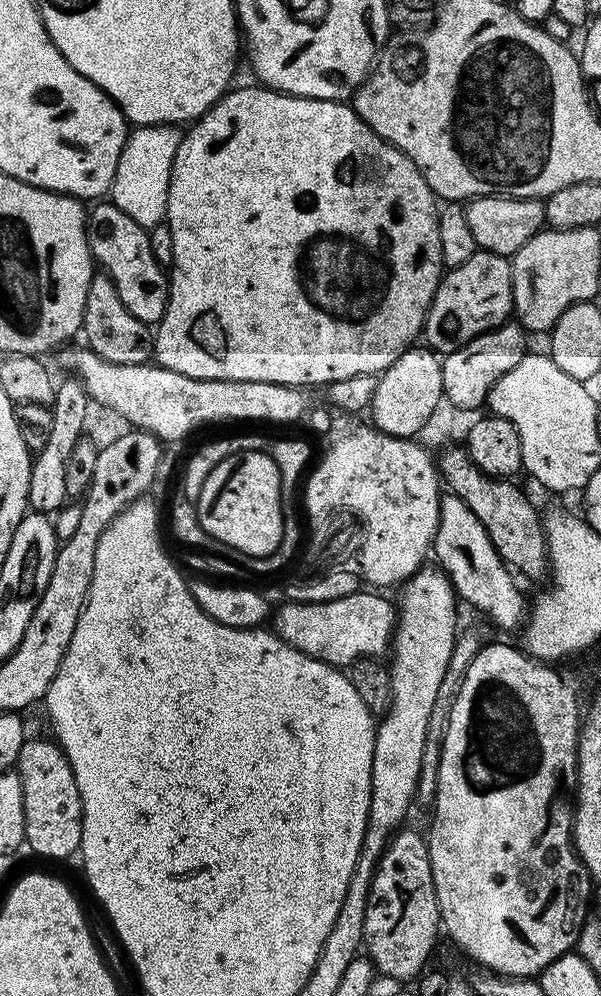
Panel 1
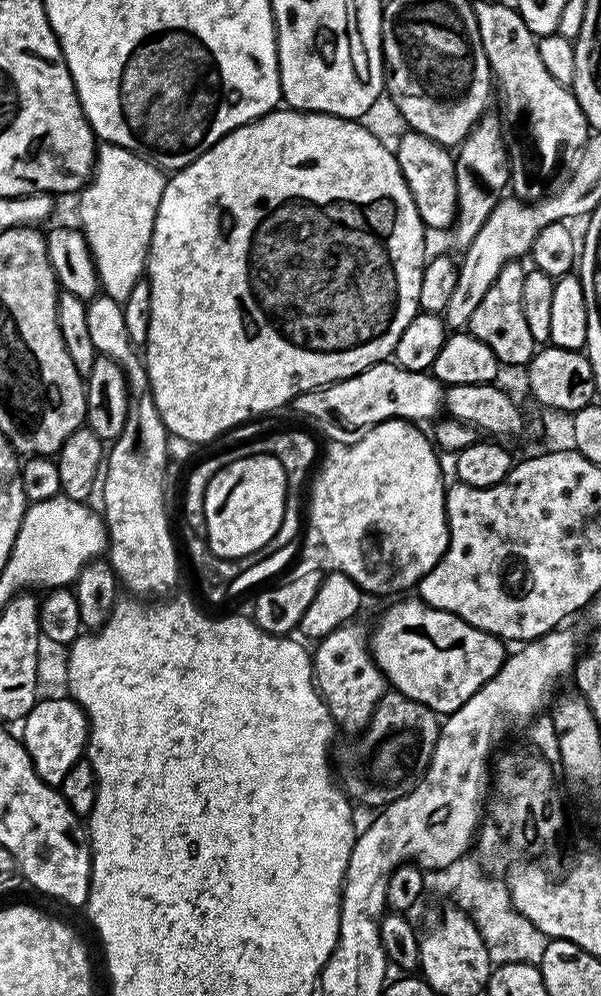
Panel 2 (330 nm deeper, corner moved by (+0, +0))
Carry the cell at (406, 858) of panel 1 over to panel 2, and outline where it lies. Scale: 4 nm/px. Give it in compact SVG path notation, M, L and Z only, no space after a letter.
M360 622L343 624L338 630L322 637L315 648L311 653L312 676L316 679L316 689L330 710L333 725L339 731L341 728L344 732L352 732L348 734L363 732L378 702L390 688L372 657L369 629L364 629Z

